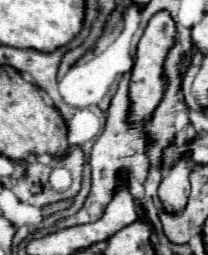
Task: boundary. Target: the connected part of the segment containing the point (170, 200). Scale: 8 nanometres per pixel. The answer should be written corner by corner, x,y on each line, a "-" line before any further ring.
188,157
180,159
170,171
164,173
164,179
160,183
158,195
160,195
160,201
172,213
180,213
188,205
188,195
190,195
188,173
190,173
190,161
188,161

